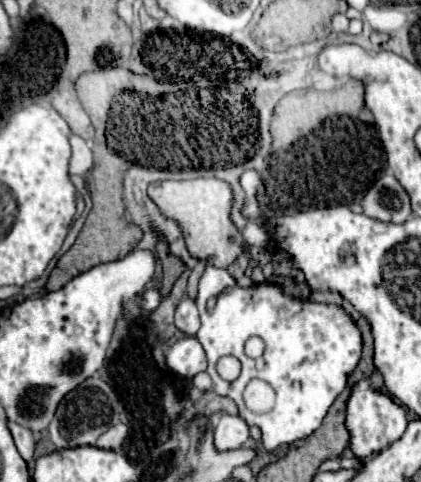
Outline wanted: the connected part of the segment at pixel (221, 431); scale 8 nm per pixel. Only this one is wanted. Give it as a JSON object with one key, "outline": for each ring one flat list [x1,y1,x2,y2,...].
{"outline":[[222,415,214,429,214,447,216,451,230,451,246,445,250,439,248,425,242,417]]}

